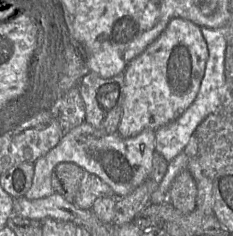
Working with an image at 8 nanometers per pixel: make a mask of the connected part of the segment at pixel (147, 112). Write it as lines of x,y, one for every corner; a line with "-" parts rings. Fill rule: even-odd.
173,18
165,30
124,71
124,101
117,133
123,138
138,135
145,129
158,128
176,120
195,100
209,57
201,27

